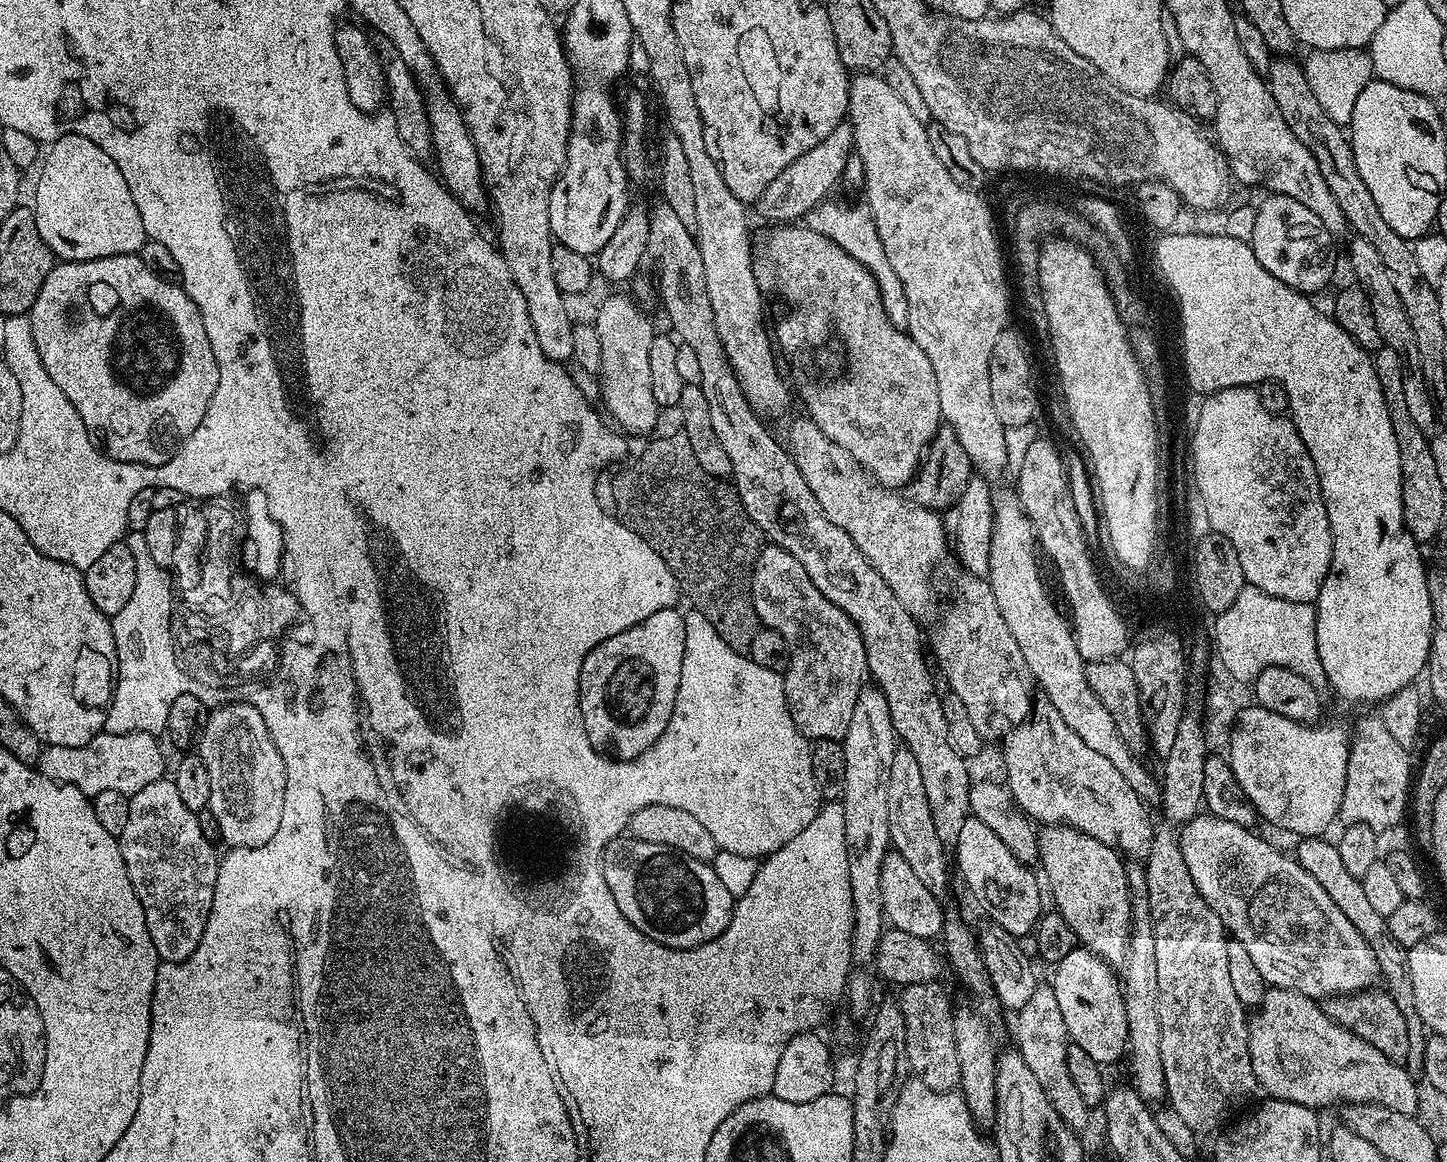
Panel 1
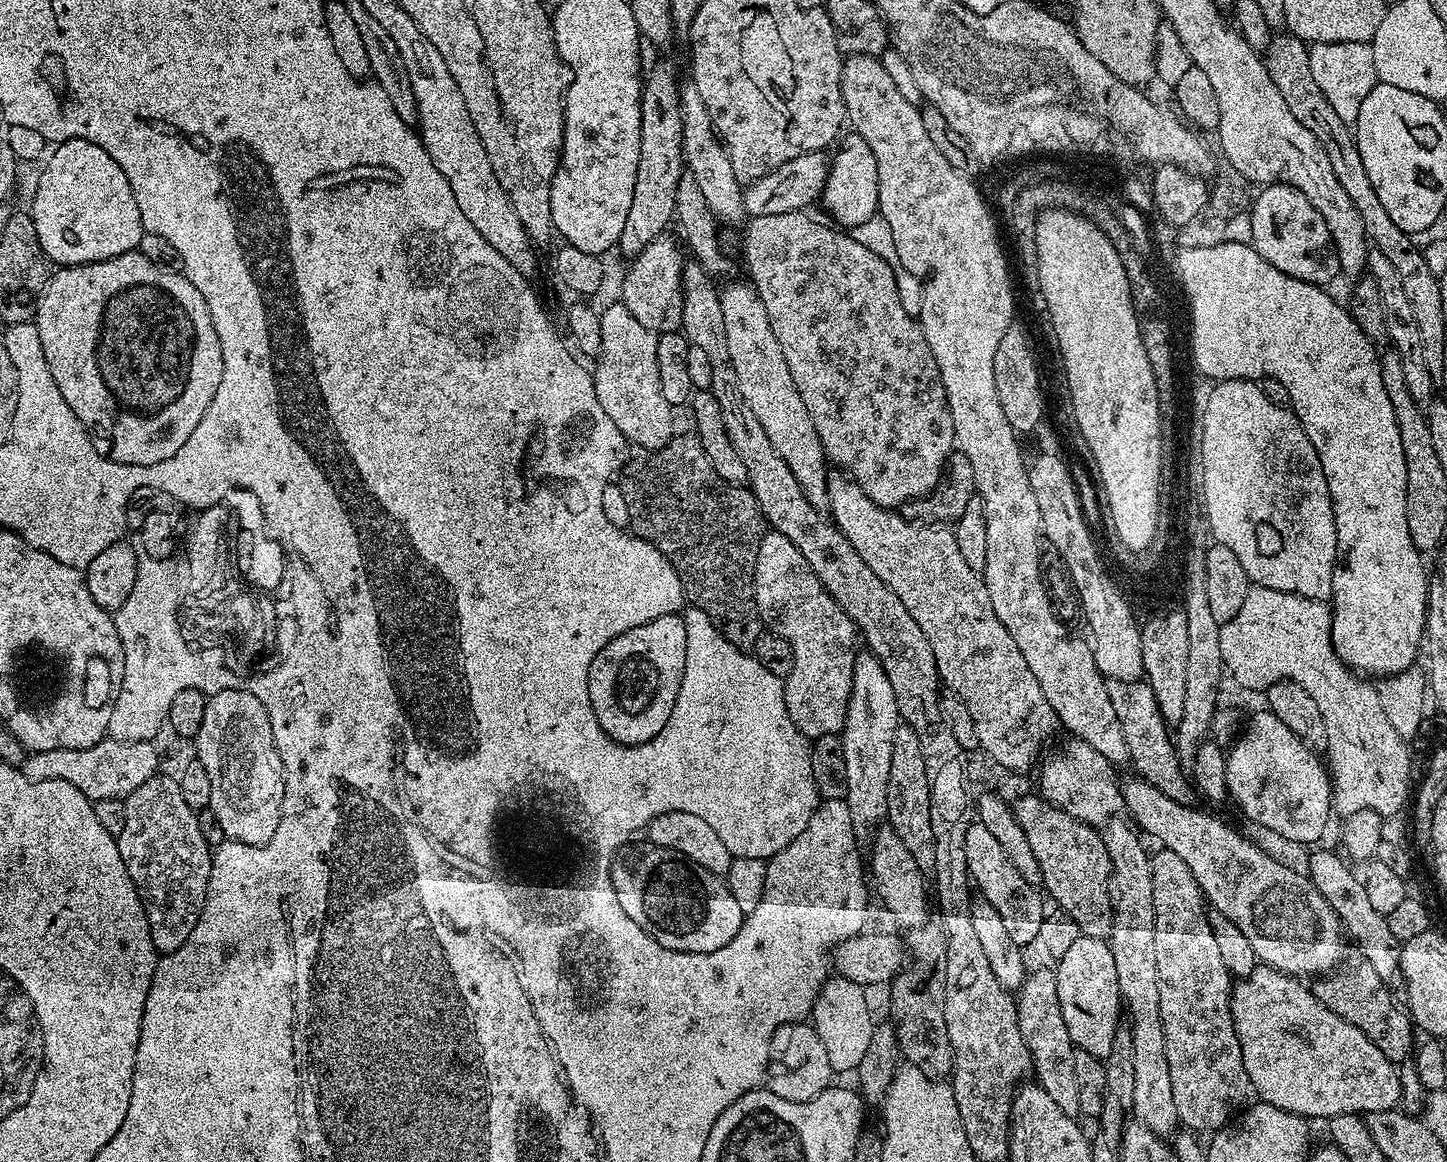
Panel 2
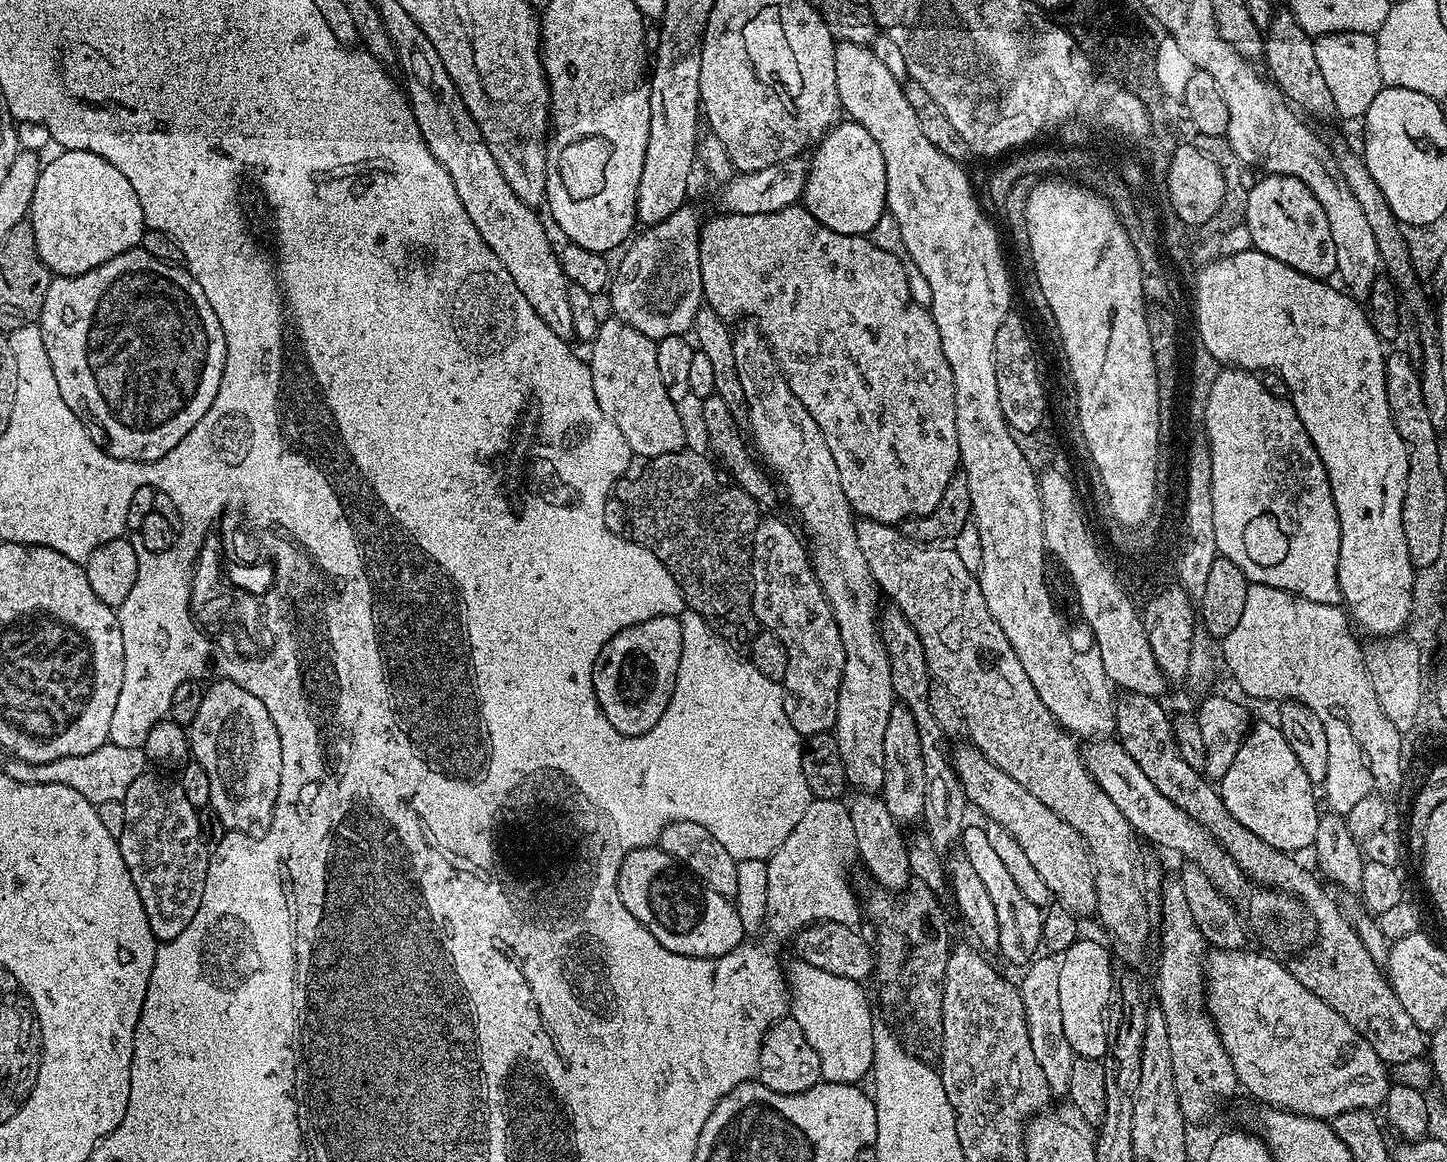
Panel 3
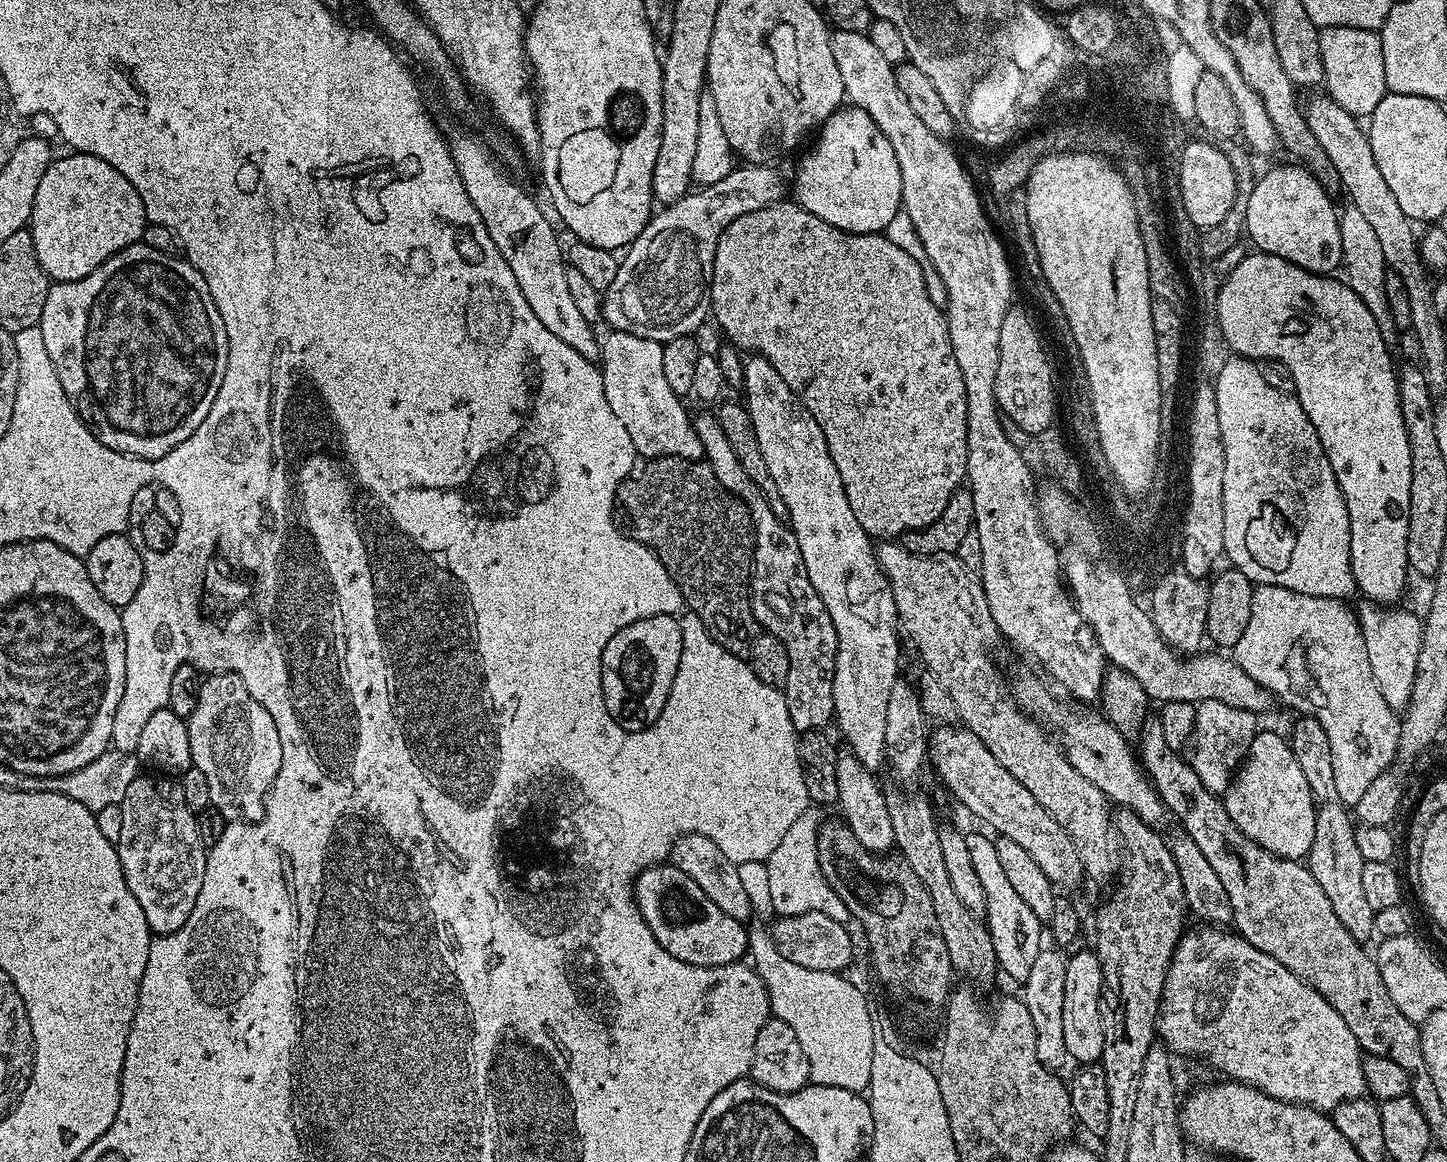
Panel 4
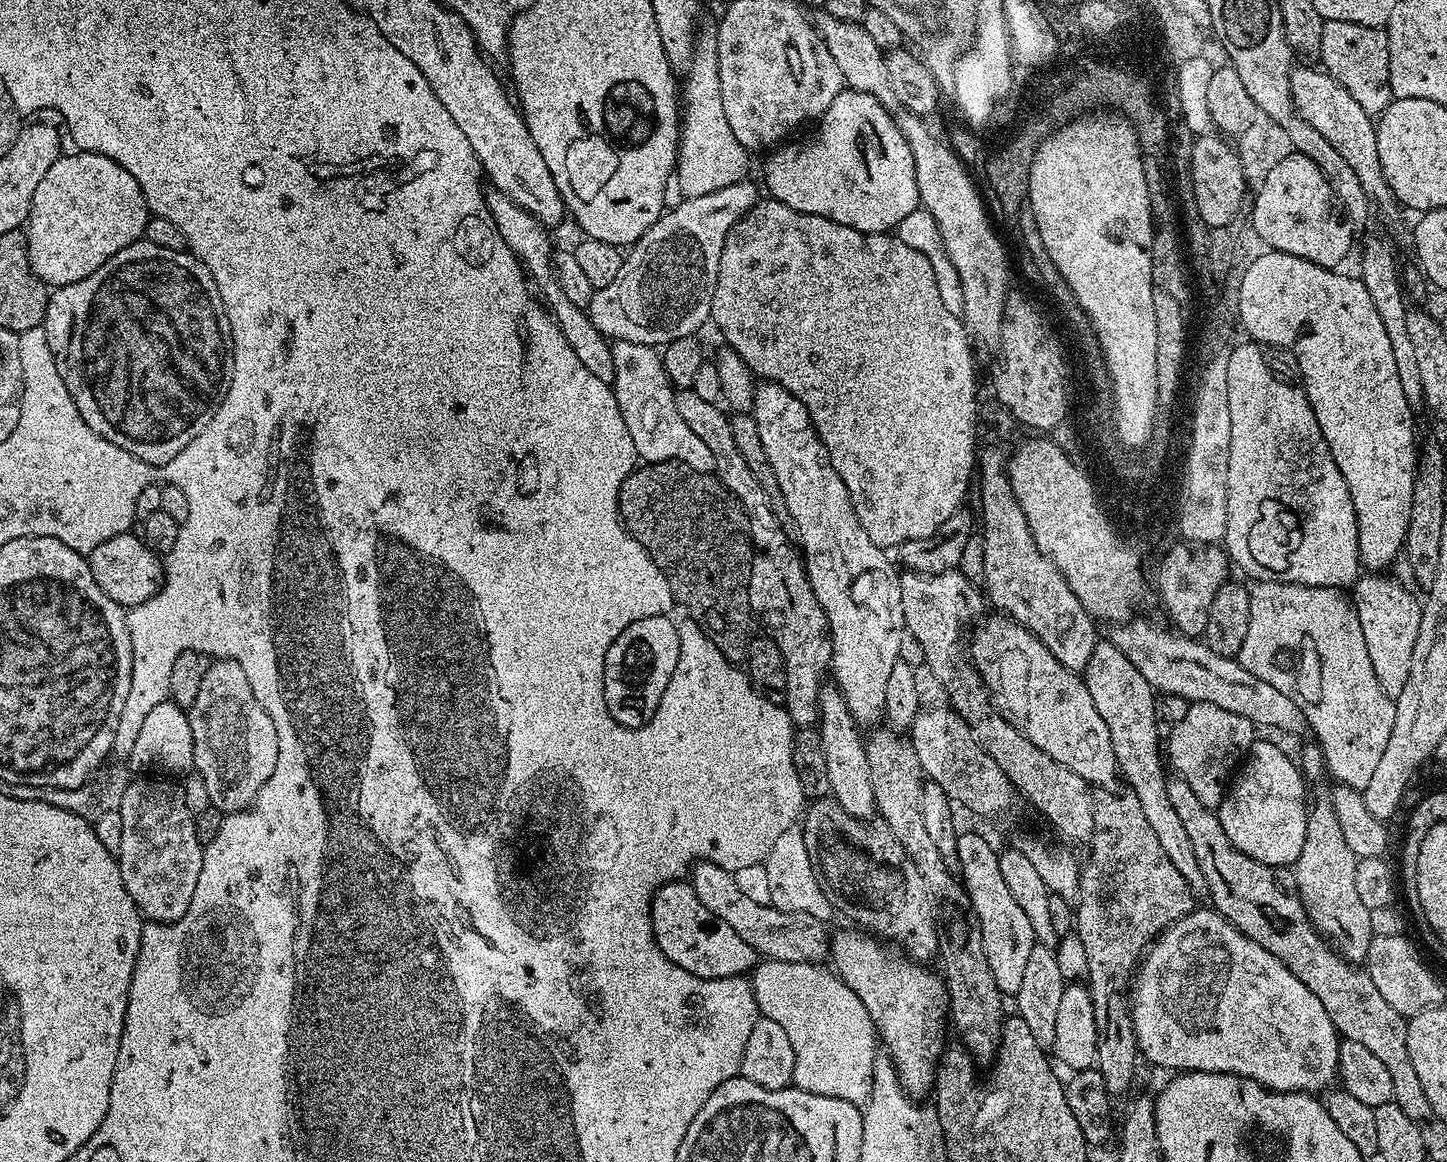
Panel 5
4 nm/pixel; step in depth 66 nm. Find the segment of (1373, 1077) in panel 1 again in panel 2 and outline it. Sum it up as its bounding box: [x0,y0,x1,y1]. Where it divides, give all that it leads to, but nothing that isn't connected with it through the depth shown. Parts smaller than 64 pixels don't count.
[1232,967,1401,1118]

